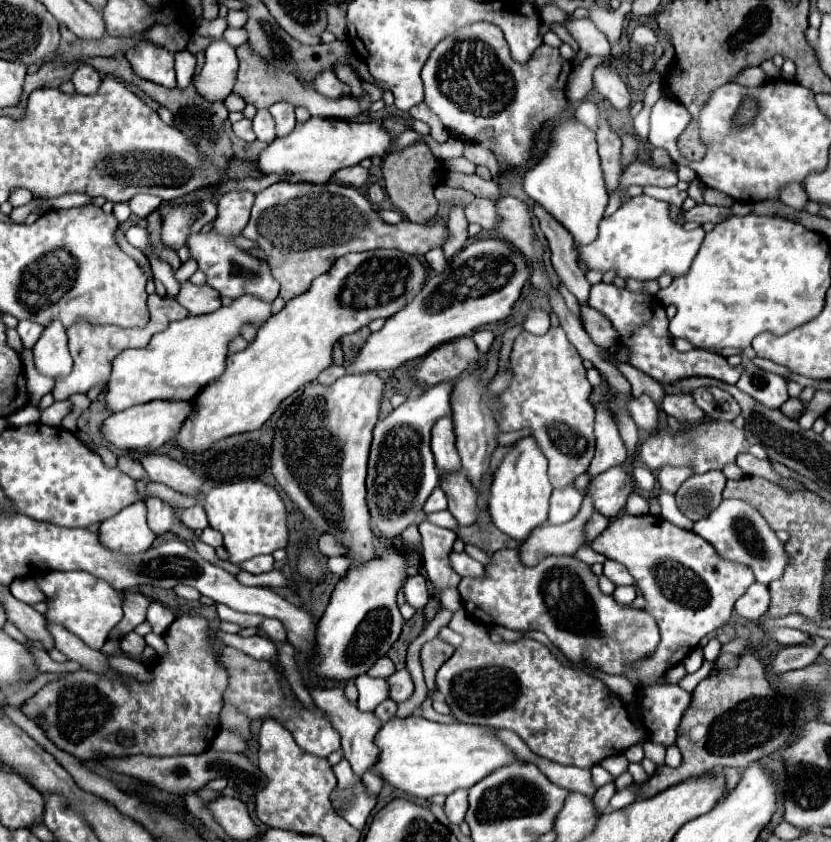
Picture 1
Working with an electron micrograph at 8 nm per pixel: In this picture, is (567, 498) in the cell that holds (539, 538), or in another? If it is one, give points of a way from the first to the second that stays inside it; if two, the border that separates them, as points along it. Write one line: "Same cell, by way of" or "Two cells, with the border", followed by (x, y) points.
Two cells, with the border (548, 523), (550, 525), (563, 525), (564, 523), (568, 523), (568, 521), (571, 521), (580, 512), (584, 497), (586, 495)

